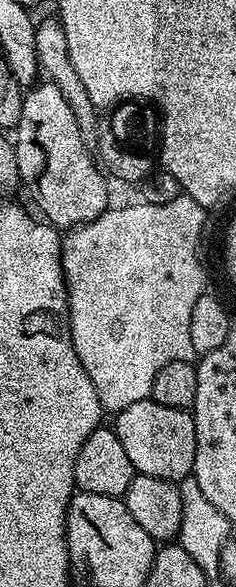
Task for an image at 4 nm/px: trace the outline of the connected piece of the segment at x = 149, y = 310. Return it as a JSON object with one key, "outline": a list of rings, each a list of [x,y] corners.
{"outline":[[[180,195],[174,202],[165,204],[145,204],[135,202],[125,208],[109,207],[98,218],[89,224],[81,224],[73,228],[63,237],[60,257],[64,267],[64,286],[68,289],[68,332],[72,336],[74,354],[78,354],[78,362],[82,362],[82,370],[90,374],[90,382],[94,382],[94,390],[98,390],[98,402],[105,413],[115,414],[126,410],[126,406],[134,406],[134,402],[142,402],[152,395],[154,377],[166,362],[195,361],[198,353],[194,350],[194,342],[190,342],[190,314],[194,310],[194,302],[205,295],[204,268],[200,265],[200,256],[196,247],[200,244],[200,231],[204,228],[205,205],[194,202],[194,198]]]}

